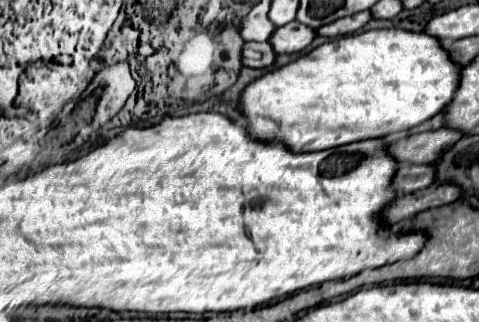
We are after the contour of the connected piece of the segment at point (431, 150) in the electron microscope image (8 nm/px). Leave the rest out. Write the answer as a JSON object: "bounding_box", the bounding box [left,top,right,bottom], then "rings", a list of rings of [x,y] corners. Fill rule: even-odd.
{"bounding_box":[387,130,461,164],"rings":[[[435,130],[435,132],[423,132],[423,134],[411,134],[405,140],[393,140],[387,144],[389,156],[397,164],[409,162],[409,164],[431,164],[435,158],[439,158],[439,150],[443,146],[449,146],[451,142],[457,142],[461,134],[457,130]]]}

